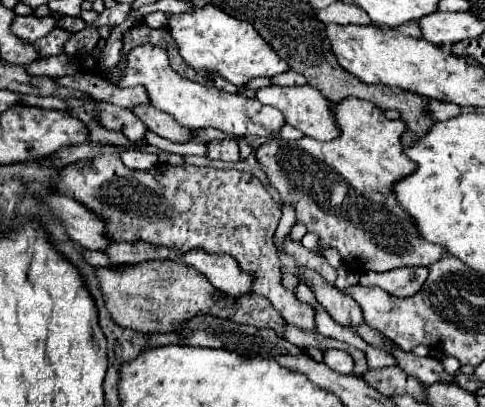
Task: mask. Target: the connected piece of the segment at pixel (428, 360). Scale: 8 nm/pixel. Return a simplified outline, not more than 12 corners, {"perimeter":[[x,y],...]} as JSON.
{"perimeter":[[394,348],[392,354],[406,374],[430,386],[456,384],[438,358],[418,358]]}

